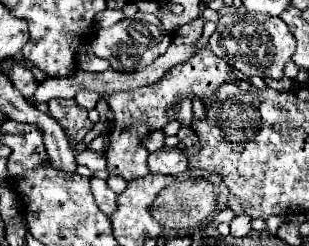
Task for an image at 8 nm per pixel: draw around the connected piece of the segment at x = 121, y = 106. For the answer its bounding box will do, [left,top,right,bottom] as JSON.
[102,46,236,180]

